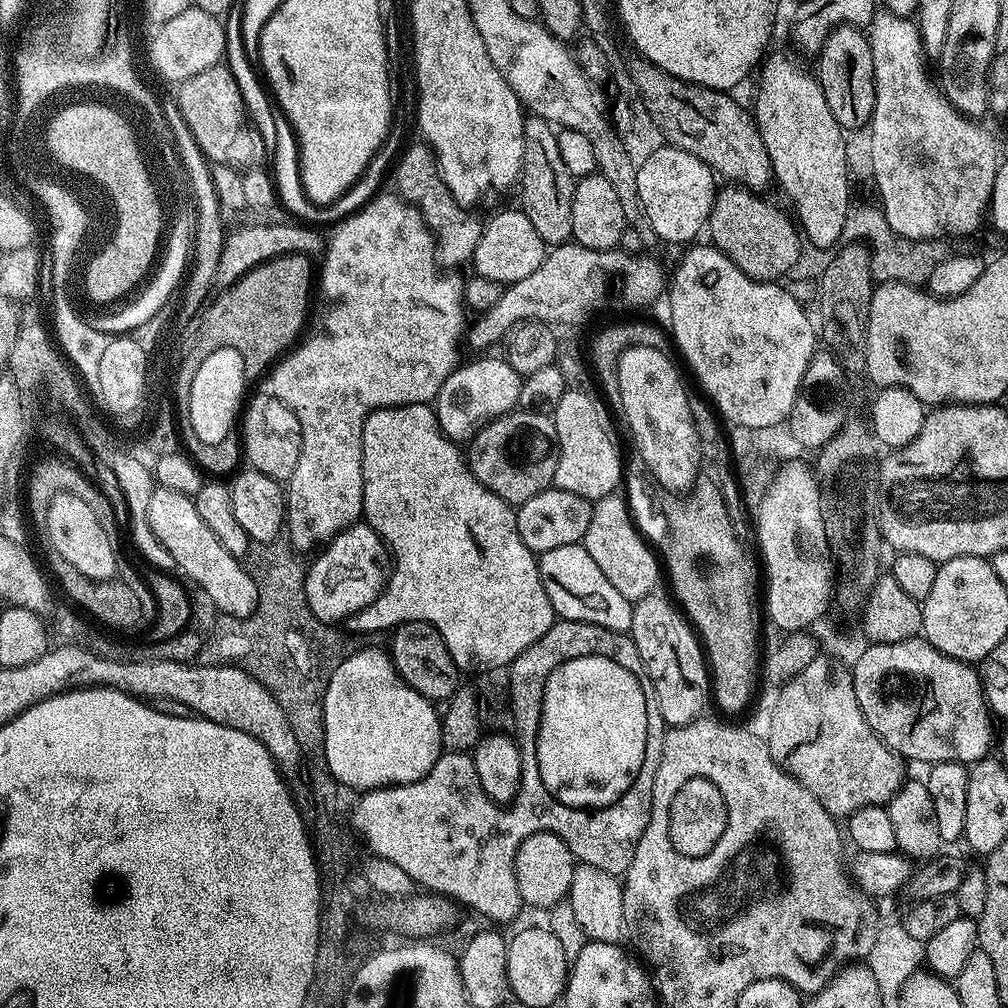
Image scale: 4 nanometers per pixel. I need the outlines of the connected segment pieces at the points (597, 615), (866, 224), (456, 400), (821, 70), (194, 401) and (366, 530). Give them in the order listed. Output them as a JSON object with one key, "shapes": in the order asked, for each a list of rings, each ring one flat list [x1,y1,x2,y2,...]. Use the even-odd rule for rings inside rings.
{"shapes":[[[583,543,557,546,554,550,539,553,540,577,546,586,546,598,554,606,561,620,577,620,597,624,615,632,627,633,632,626,633,601,622,598,608,581,606,574,594,563,594,558,585,550]],[[883,211,860,212,860,216,848,216,844,236,852,242,863,242,871,255,873,281,880,284,927,285,928,279,946,256,943,243,934,240,911,240,899,236,886,222]],[[484,354,481,360,472,360,469,364,461,363,442,382,434,401,434,411,438,426,445,436,457,442,467,442,481,432,492,420,506,416,520,403,521,375,515,372,507,360,496,354]],[[840,24,824,39,818,53,820,61,814,64,814,71,826,94,830,114,847,130,872,123,876,83,874,82,874,58,867,35,855,24]],[[219,348,214,350,214,354,210,354,210,358,200,363,194,374,194,382,190,386,188,414,190,426,202,442,222,443,227,435,234,432,246,400,244,383,246,377,242,366,242,354,238,354,238,350]],[[357,522,343,528,327,544,320,557,304,574,306,602,314,610,314,618,323,624,336,626,347,621,358,610,370,606,384,591,390,575,390,553,384,540,367,522]]]}

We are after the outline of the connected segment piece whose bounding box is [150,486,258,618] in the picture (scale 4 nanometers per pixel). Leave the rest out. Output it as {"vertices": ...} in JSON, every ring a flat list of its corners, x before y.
{"vertices":[[158,486,150,494,150,530,154,530,156,544,168,551,169,558,185,572,183,575,214,598,217,613,228,618,243,618,256,609,258,586,251,571,241,561,235,560,218,538,214,538,214,530,202,522,193,497]]}

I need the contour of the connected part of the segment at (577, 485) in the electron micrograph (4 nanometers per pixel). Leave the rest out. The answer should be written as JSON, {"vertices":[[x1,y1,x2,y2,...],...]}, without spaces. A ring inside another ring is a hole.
{"vertices":[[567,389,562,398,558,398,558,406,550,416,560,447,558,470,554,470,554,485,593,502,613,495,622,484,620,448,616,445,615,434,611,432,612,420,604,409,605,401,600,398,595,400,594,397,592,392]]}

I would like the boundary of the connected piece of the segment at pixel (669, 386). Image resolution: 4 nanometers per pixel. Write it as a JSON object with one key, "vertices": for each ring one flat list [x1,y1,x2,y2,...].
{"vertices":[[644,344,630,345,622,350,617,362,618,387,621,394,618,408,624,411,624,416,628,419,632,440,640,451,639,459,646,465,656,483,667,490,687,490,696,483,697,465,700,462,700,439,694,418,690,414,690,392,684,389,684,380,680,377,675,362,668,355,665,350,652,349]]}

